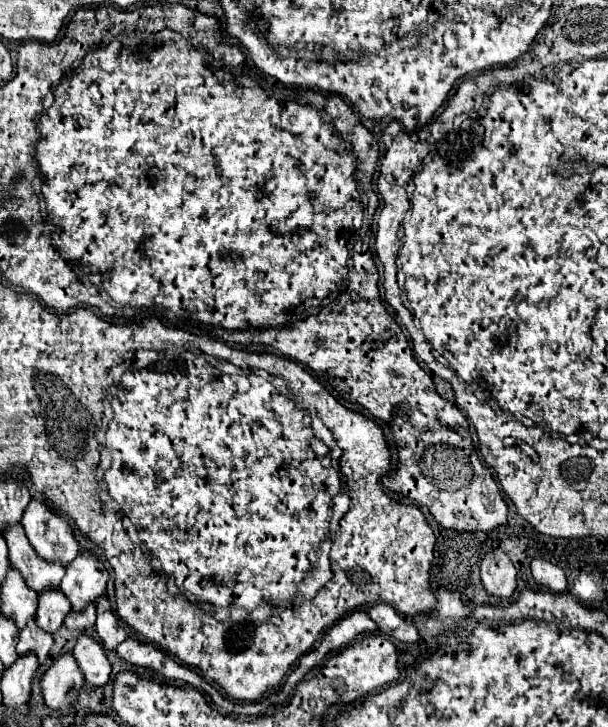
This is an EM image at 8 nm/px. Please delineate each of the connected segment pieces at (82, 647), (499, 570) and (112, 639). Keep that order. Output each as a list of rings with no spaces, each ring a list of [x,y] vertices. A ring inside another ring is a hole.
[[[87,634],[79,636],[79,640],[73,648],[73,656],[75,656],[85,680],[91,686],[101,688],[111,682],[111,664],[105,656],[105,650],[91,636],[87,636]]]
[[[491,550],[481,560],[481,582],[485,590],[501,600],[509,600],[517,590],[517,570],[501,550]]]
[[[99,598],[97,600],[97,622],[95,622],[95,630],[97,630],[101,642],[103,642],[103,646],[107,650],[117,650],[117,646],[127,640],[125,624],[113,614],[111,604],[109,604],[107,598]]]

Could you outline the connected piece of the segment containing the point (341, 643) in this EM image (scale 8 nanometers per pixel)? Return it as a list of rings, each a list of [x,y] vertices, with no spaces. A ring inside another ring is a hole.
[[[353,612],[351,616],[345,616],[339,624],[335,624],[321,640],[321,644],[311,650],[309,654],[305,654],[297,666],[297,670],[289,676],[285,690],[293,690],[295,684],[299,684],[305,674],[315,668],[327,654],[331,652],[339,652],[345,646],[349,646],[355,638],[363,636],[363,634],[377,634],[379,626],[365,614],[365,612]]]

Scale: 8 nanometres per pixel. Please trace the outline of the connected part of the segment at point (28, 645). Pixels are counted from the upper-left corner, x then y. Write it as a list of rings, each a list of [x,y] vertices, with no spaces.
[[[29,620],[27,626],[21,630],[19,634],[19,644],[17,644],[17,654],[29,654],[29,650],[33,650],[39,658],[39,664],[43,664],[49,658],[49,650],[53,646],[53,638],[43,632],[35,620]]]

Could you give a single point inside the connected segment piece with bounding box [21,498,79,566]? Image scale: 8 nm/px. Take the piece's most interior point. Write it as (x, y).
(52, 537)

